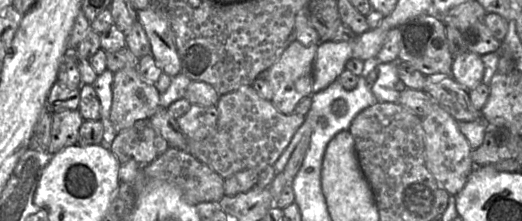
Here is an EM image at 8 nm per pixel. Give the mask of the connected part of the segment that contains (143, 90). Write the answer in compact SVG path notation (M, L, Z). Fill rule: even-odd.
M124 68L115 73L109 120L117 132L135 122L149 119L160 107L161 94L154 84L143 80L138 68Z

